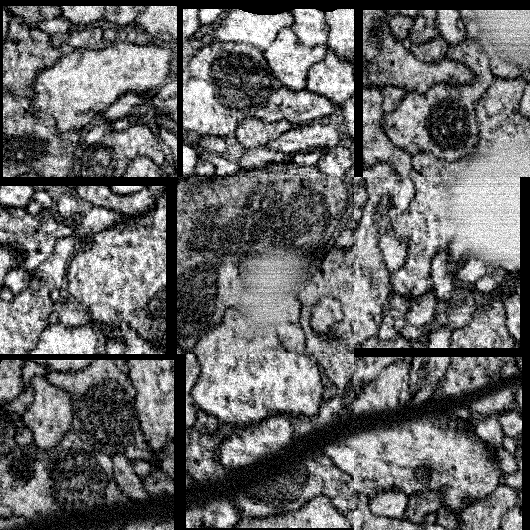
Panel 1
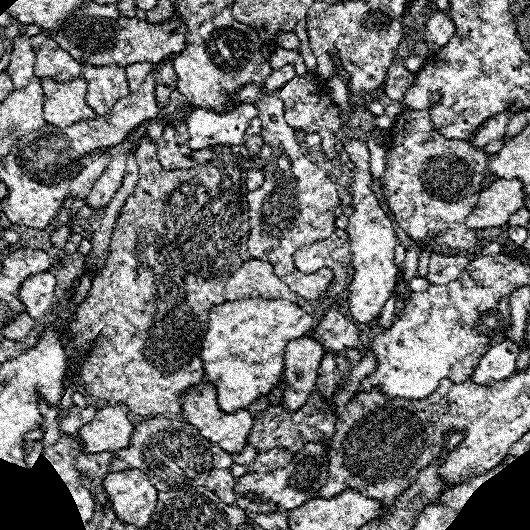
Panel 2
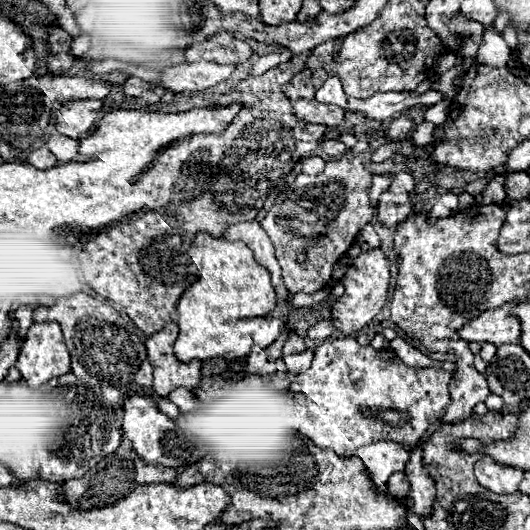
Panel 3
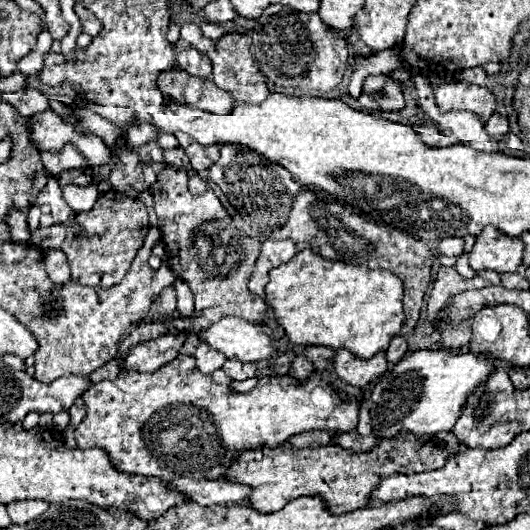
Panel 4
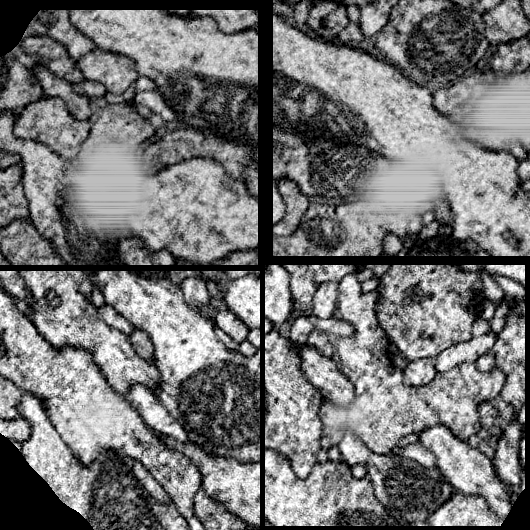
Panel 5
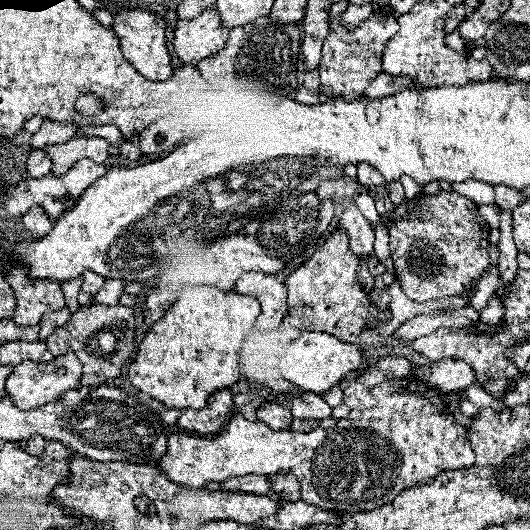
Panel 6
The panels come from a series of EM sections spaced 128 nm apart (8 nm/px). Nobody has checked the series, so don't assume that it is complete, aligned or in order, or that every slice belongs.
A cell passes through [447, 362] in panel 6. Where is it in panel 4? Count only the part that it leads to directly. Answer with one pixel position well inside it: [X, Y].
[146, 358]

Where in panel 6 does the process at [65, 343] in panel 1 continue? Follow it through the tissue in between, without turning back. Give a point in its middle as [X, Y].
[33, 296]

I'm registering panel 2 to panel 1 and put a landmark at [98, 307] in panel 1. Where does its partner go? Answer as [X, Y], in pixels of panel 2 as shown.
[114, 383]

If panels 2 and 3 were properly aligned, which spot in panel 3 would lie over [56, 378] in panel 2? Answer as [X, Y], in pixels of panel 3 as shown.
[75, 208]

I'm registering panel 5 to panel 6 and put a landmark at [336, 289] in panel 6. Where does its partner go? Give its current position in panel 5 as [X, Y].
[342, 247]

